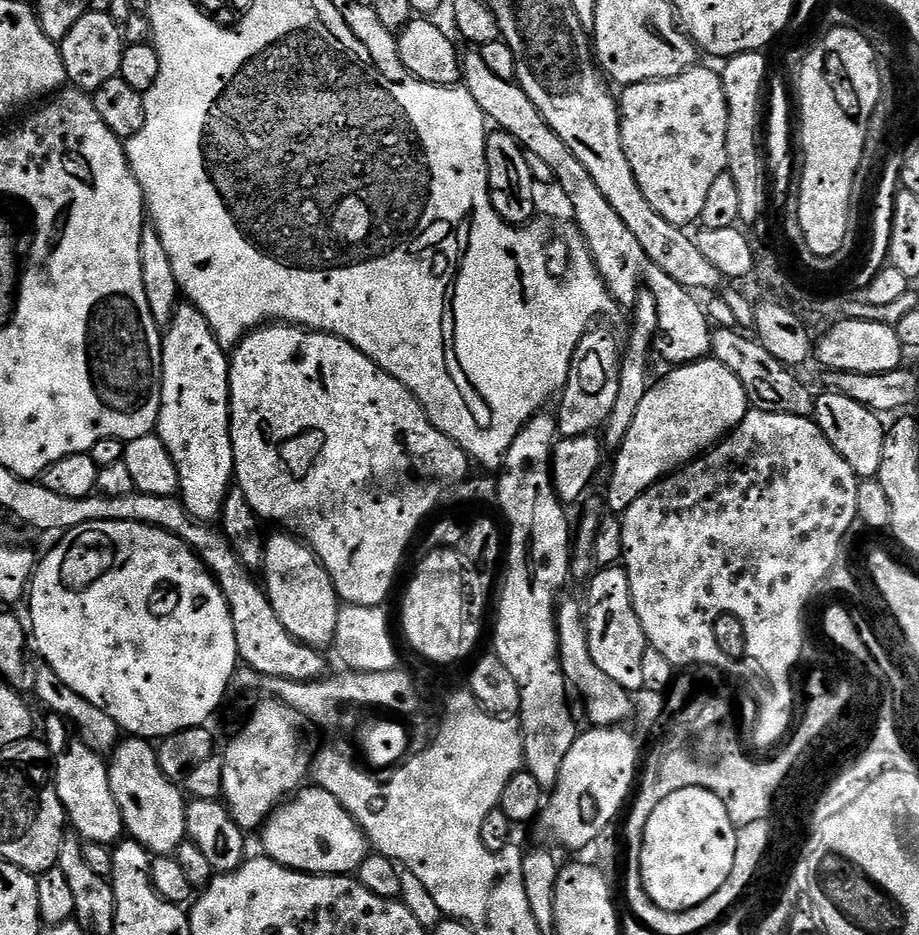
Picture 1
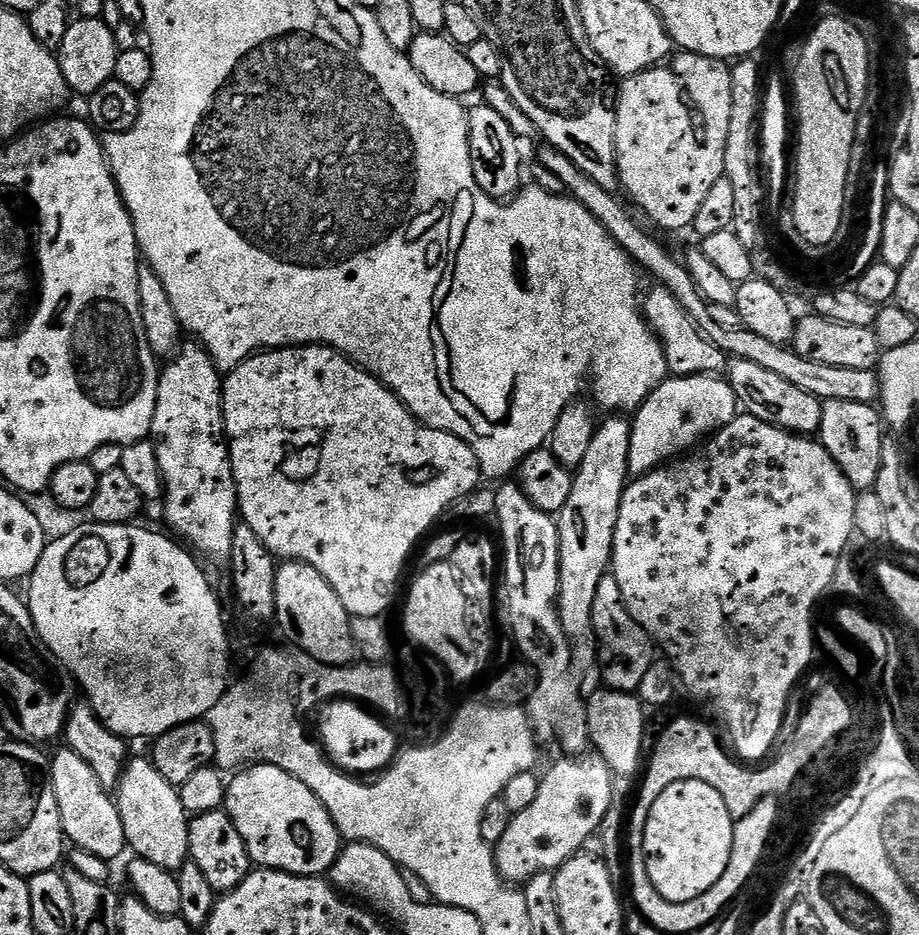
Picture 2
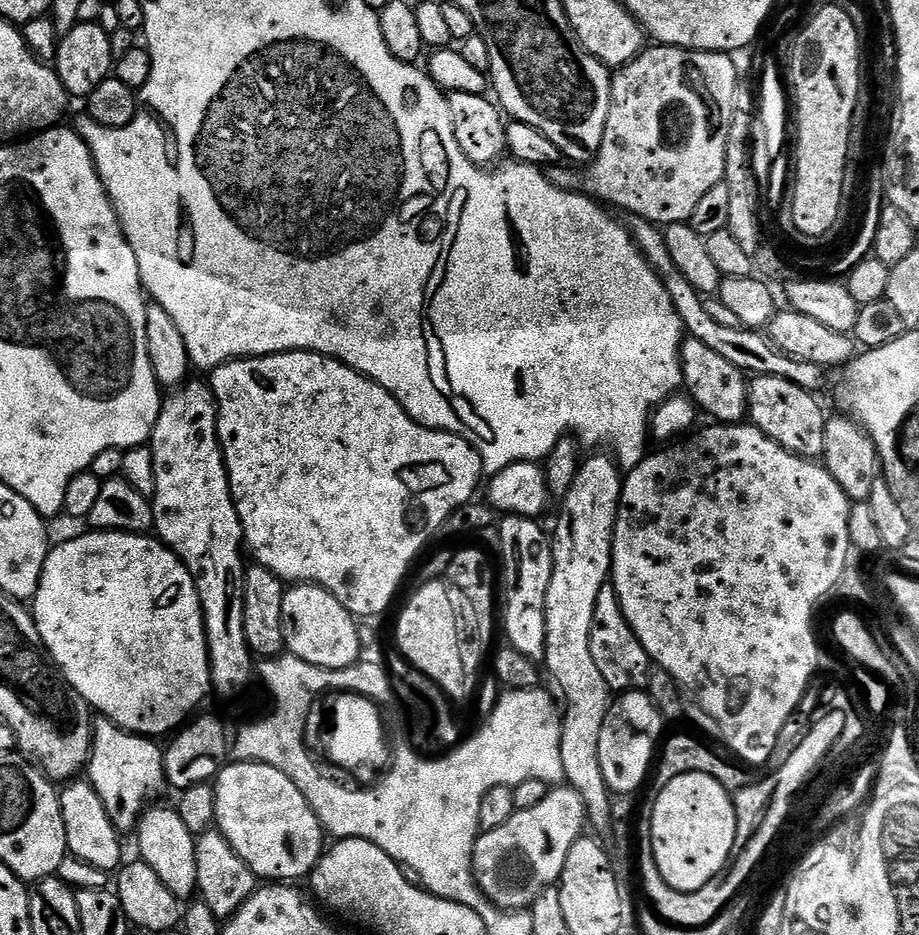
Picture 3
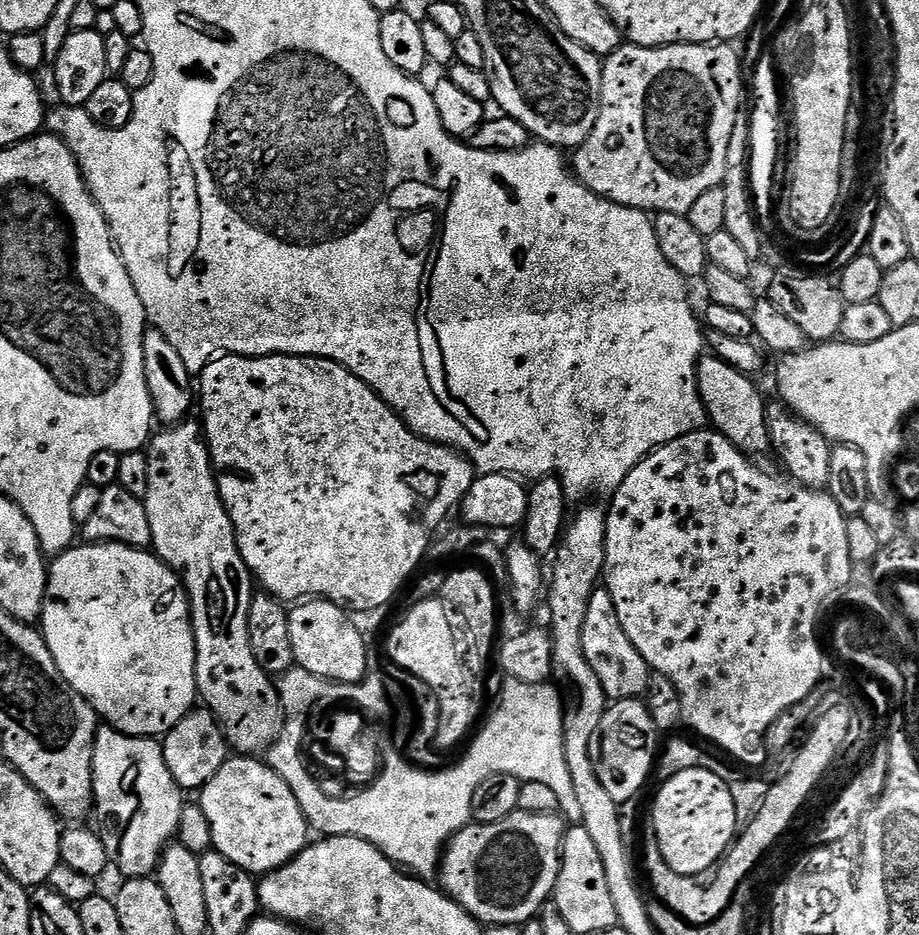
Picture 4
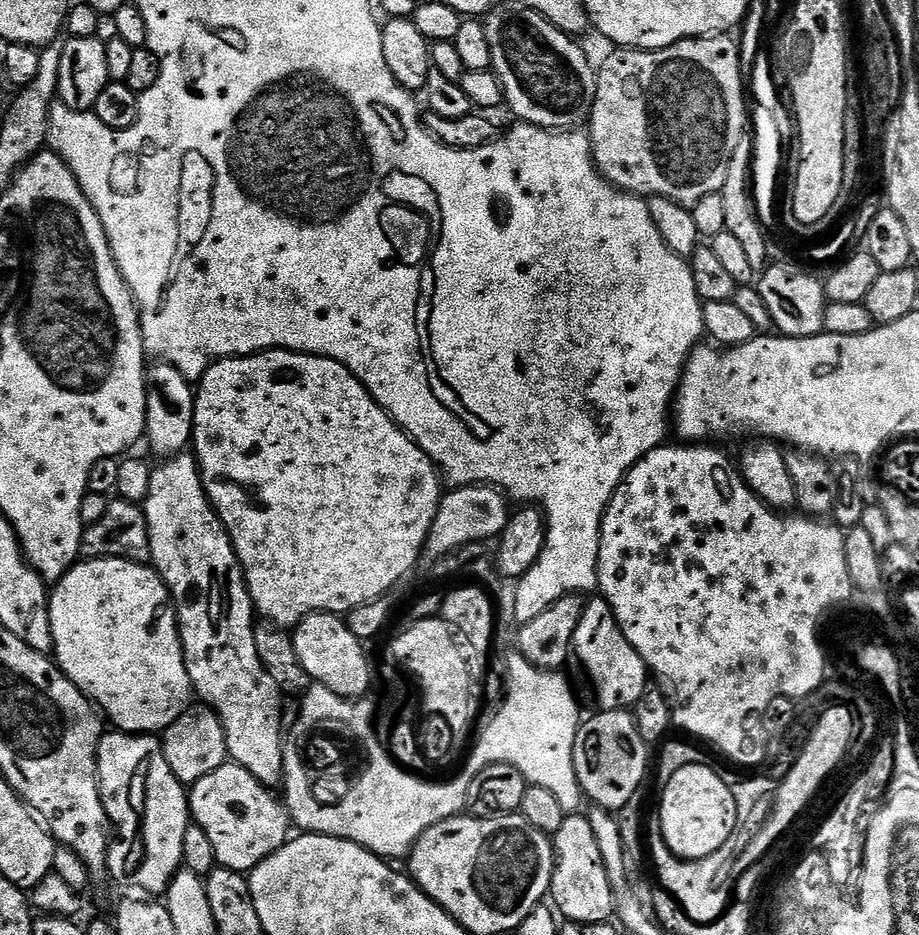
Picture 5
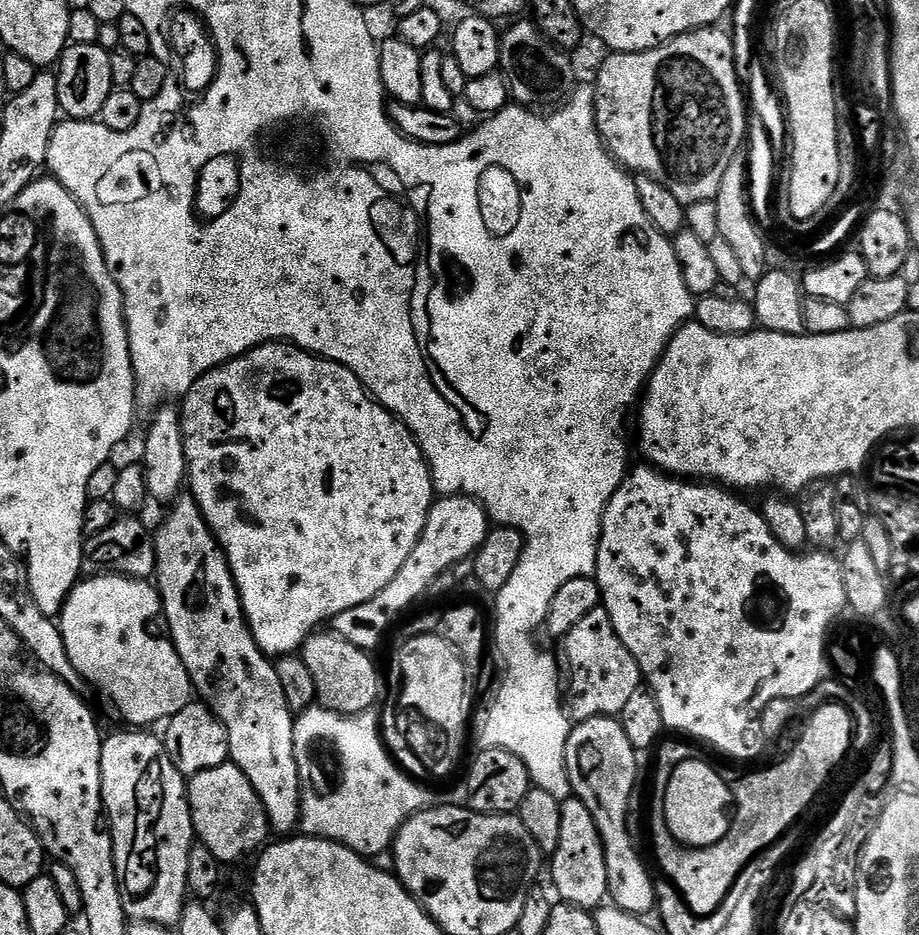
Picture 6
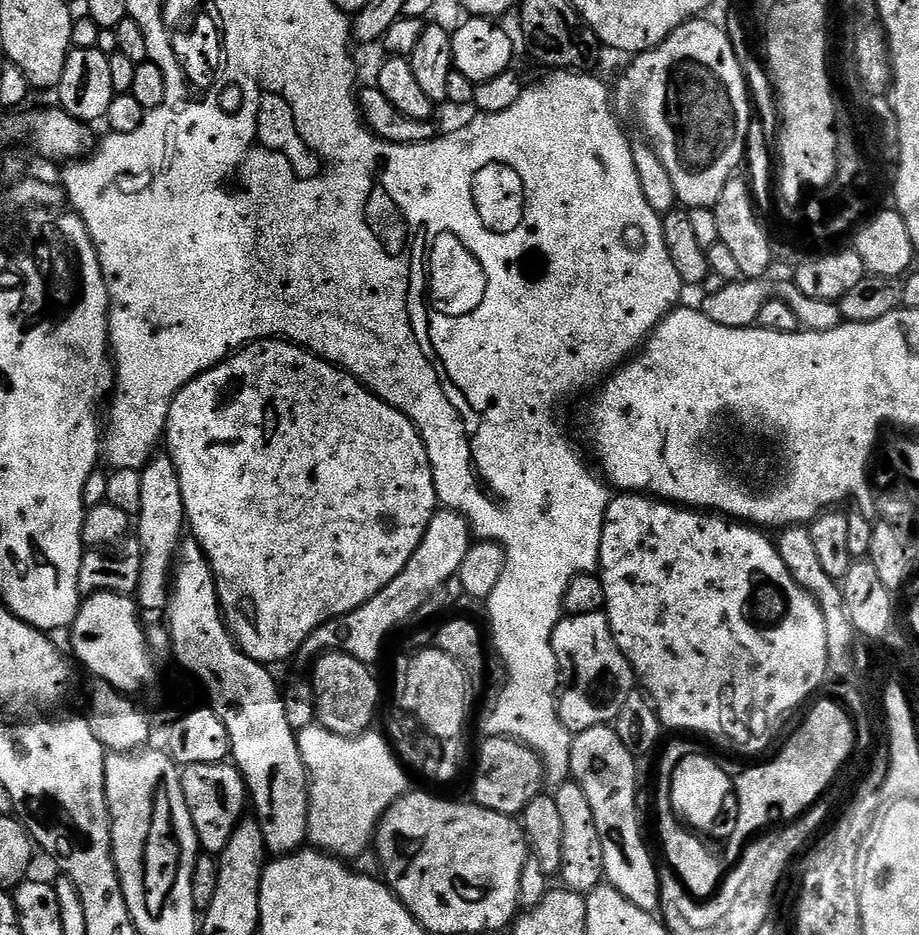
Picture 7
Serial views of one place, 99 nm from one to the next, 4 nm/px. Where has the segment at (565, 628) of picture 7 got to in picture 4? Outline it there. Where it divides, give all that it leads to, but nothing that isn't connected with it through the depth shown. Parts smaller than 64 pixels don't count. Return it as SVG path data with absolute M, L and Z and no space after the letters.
M603 586L593 590L588 603L586 622L582 626L582 650L594 674L598 674L598 682L609 701L634 700L647 693L649 666L642 654L638 654L634 642L626 638L626 630L622 630L622 622L618 622L618 610L614 610L614 598L610 598L607 588Z

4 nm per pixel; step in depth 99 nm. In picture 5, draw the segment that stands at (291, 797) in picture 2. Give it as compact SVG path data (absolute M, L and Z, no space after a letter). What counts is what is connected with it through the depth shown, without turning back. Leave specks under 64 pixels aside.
M235 762L218 766L218 770L214 770L214 774L206 774L206 778L198 778L198 782L191 785L188 792L188 807L195 827L206 830L210 843L214 845L216 863L222 868L251 873L290 839L290 817L283 799L273 789L258 782L258 778L250 774L250 770Z

